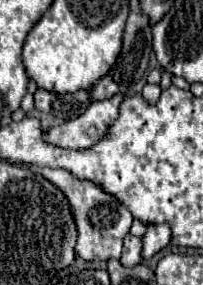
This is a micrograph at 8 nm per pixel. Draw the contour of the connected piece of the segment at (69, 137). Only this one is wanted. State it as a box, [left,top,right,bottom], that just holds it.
[45,95,123,149]

